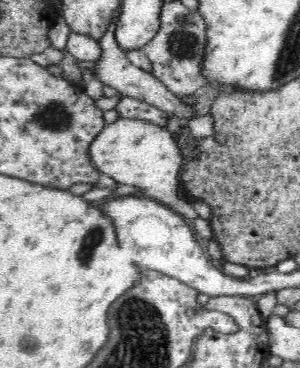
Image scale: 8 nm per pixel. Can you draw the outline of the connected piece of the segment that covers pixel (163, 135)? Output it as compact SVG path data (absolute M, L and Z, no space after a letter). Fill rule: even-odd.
M139 118L118 119L116 122L109 123L104 127L103 131L91 144L89 154L93 161L92 166L99 168L103 174L115 178L121 184L141 188L141 192L147 198L153 198L181 214L189 222L191 229L194 230L196 227L194 221L201 217L191 204L180 200L175 192L175 185L178 185L178 172L183 170L184 156L182 156L182 150L178 146L175 133L170 132L165 125L151 124Z

